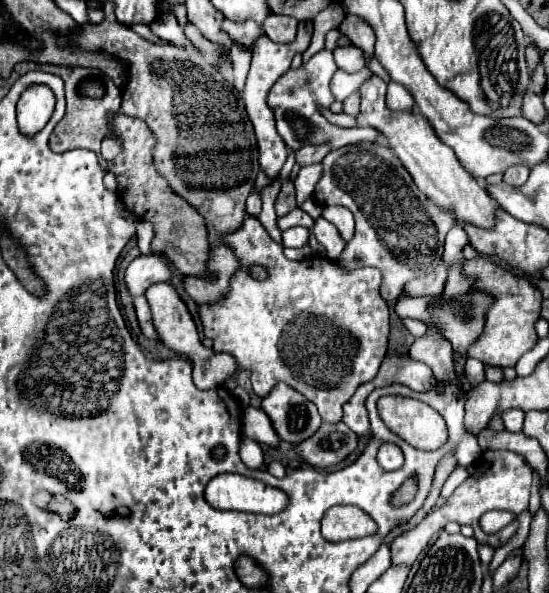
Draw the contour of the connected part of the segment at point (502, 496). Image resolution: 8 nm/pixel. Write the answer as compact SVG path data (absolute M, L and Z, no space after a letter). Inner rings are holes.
M490 450L488 452L488 464L486 462L478 464L478 472L474 476L470 476L462 486L458 486L454 490L454 494L446 500L444 506L438 506L435 511L431 510L426 514L426 518L416 528L412 528L412 536L410 536L410 530L408 530L408 532L404 532L404 534L400 534L398 538L392 540L392 544L390 544L390 548L392 548L392 562L394 564L412 564L418 558L418 554L428 546L430 538L434 534L438 534L448 522L470 524L474 528L474 536L476 536L478 542L488 542L494 548L506 544L516 534L518 520L510 522L506 528L502 528L500 532L490 534L490 536L486 532L482 532L478 520L488 510L508 510L508 512L516 514L516 516L520 512L524 512L528 508L530 482L532 482L532 470L526 466L526 462L518 454L508 452L508 450L504 450L504 452ZM412 556L416 556L416 558L412 558Z

